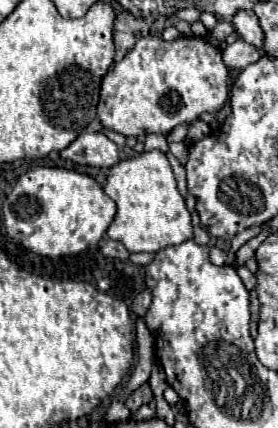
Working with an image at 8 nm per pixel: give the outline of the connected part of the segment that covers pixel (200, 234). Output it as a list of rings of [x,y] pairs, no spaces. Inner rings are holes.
[[[196,210],[191,214],[192,222],[194,222],[194,238],[193,240],[200,245],[207,245],[210,236],[205,228],[200,225],[199,215],[196,214]]]

